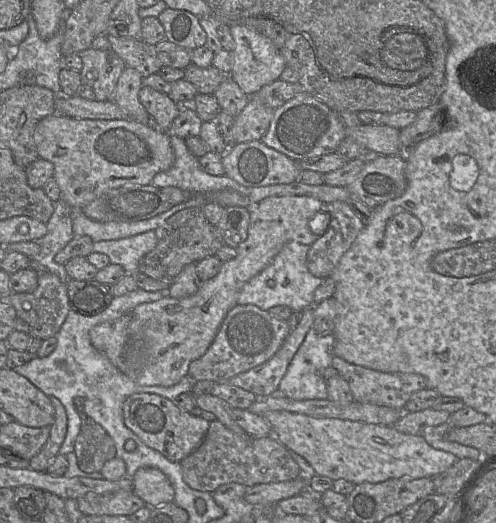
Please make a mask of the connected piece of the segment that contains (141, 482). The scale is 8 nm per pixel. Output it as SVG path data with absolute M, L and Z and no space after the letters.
M140 468L133 478L133 493L149 507L174 502L175 491L168 477L159 469Z

